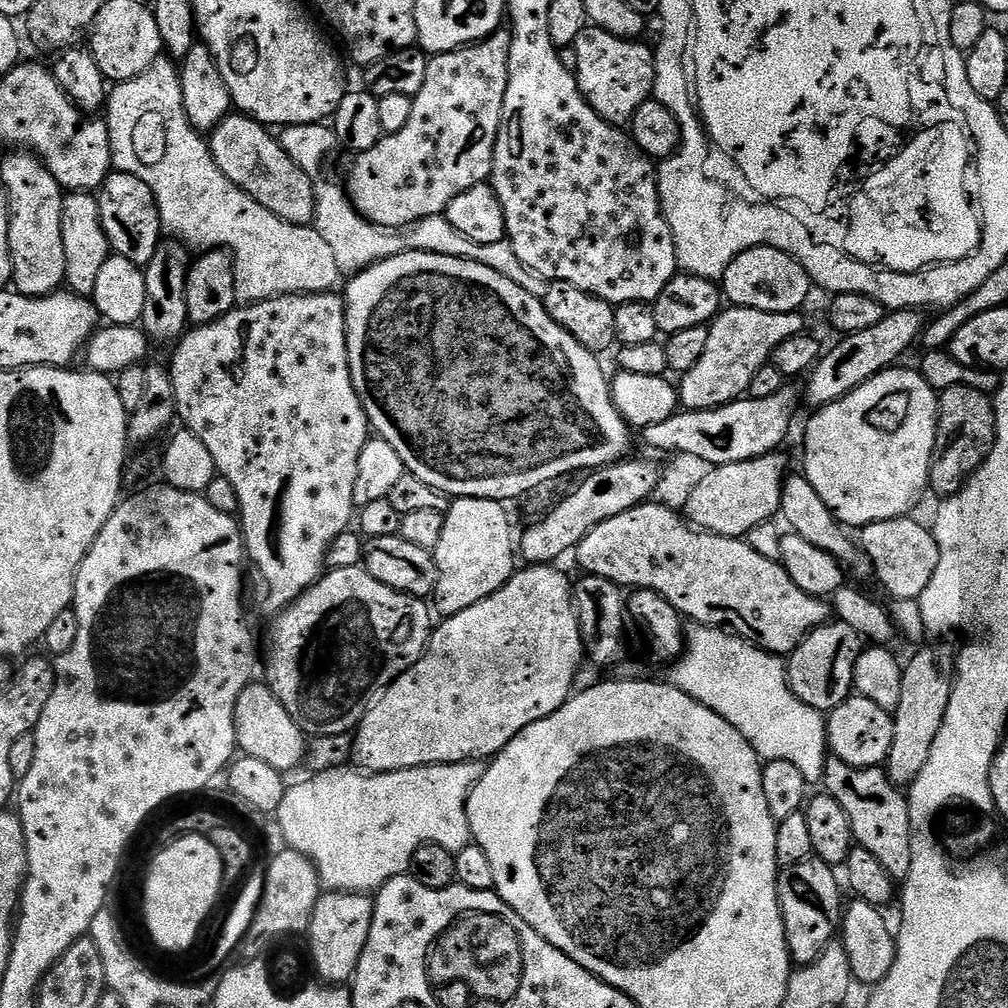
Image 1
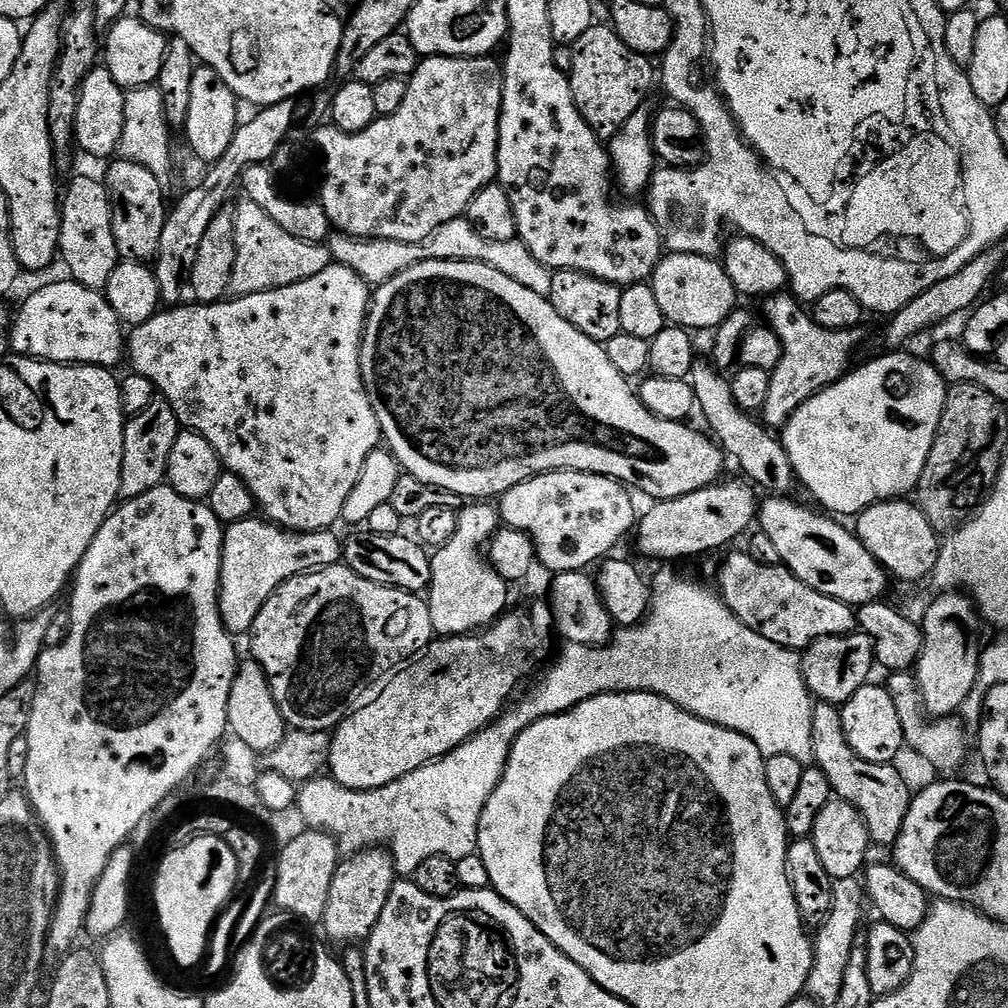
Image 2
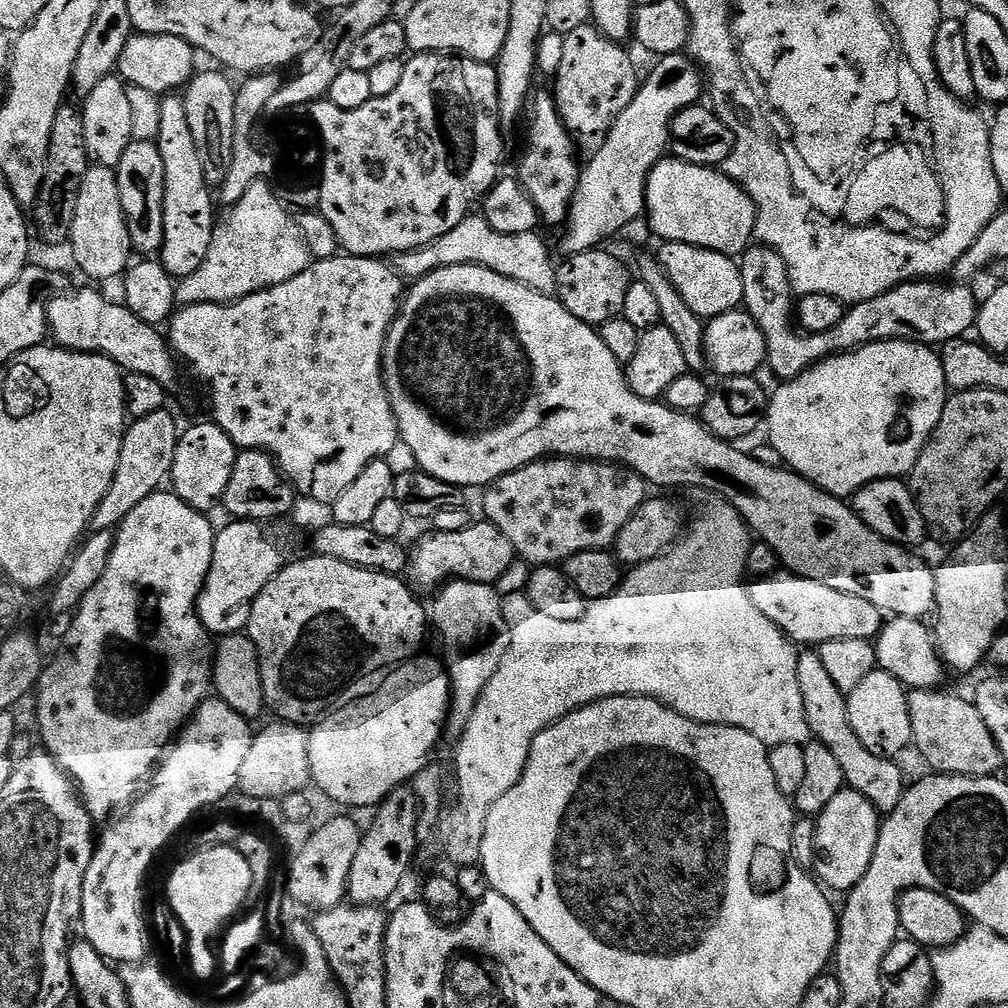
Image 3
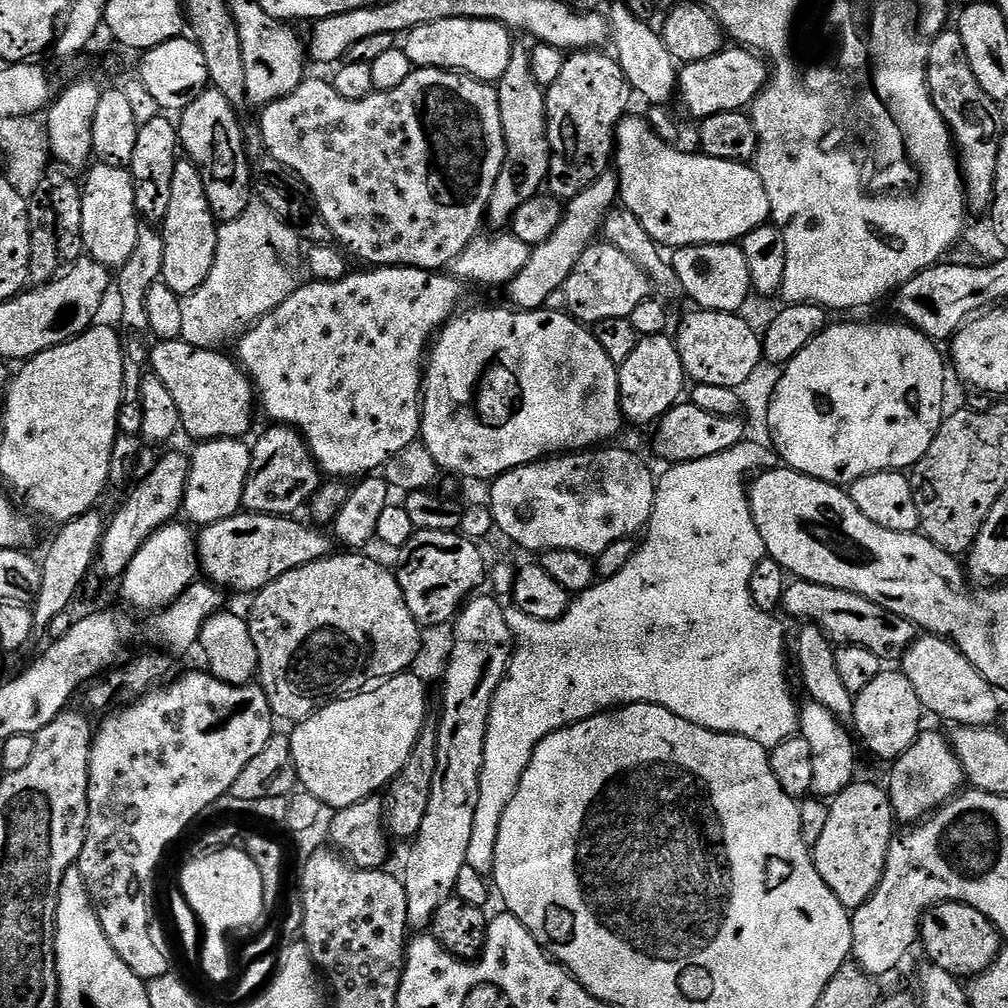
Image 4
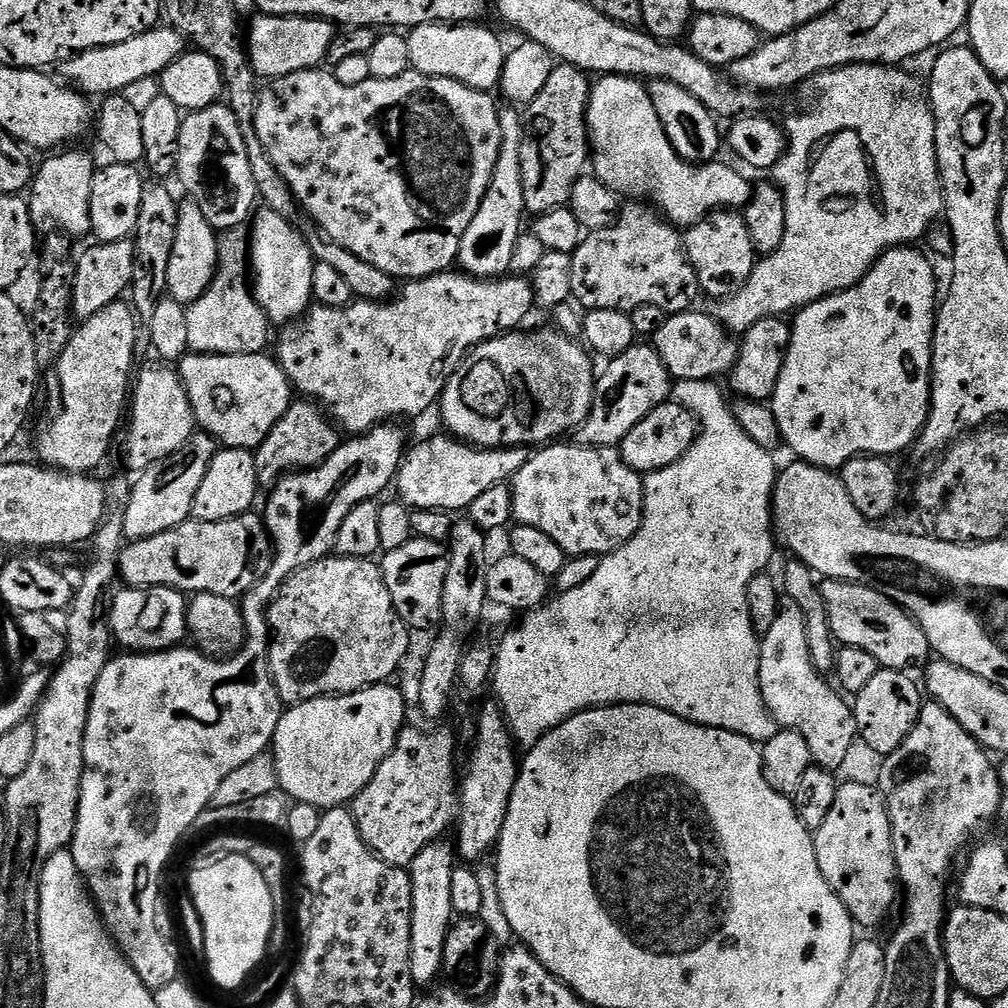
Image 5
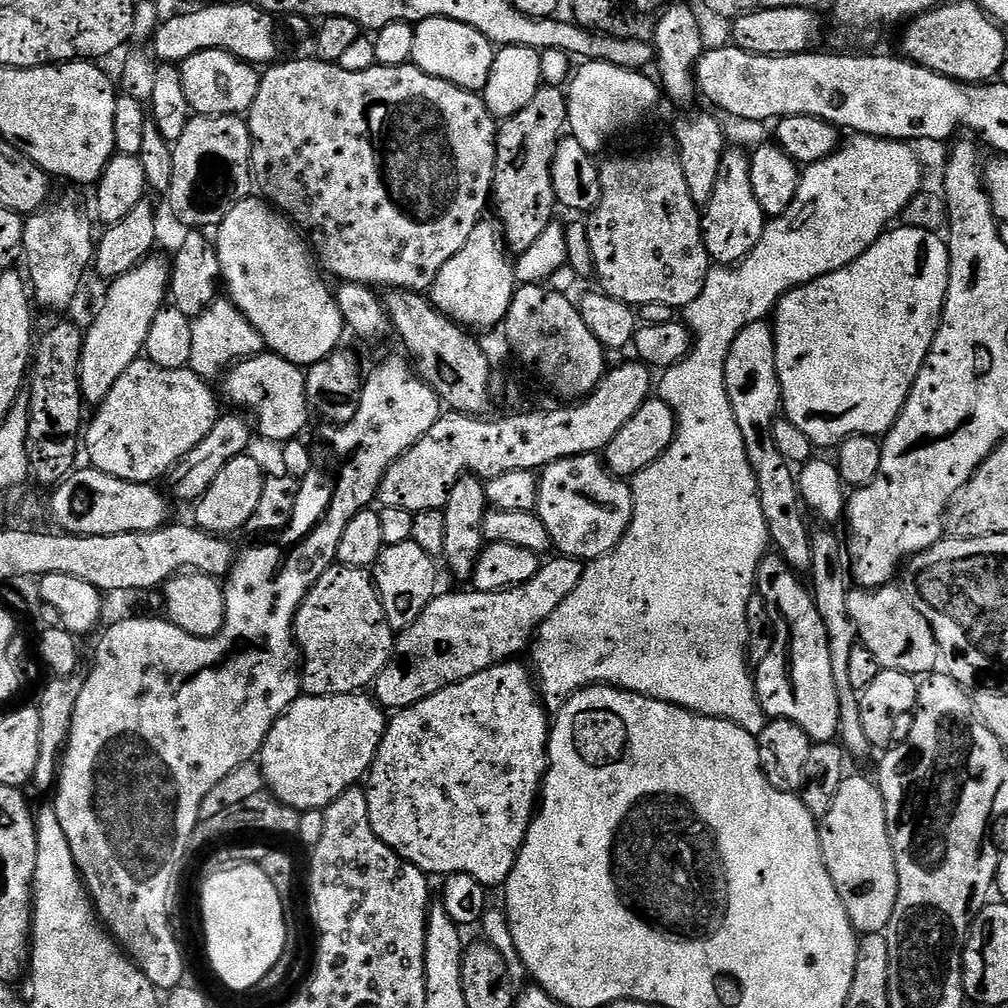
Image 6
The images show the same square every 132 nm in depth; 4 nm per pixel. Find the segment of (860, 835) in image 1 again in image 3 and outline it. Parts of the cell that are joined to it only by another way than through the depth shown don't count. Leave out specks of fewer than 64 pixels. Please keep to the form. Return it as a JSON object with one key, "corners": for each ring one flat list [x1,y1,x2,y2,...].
{"corners":[[819,651,800,652,798,690,802,690,802,710,806,710,806,726,811,739,817,744,826,746,826,750,834,754,838,766,842,766,845,785,862,794,862,798,869,800,877,812,887,814,894,811,906,791,904,772,896,765,895,759,875,756,870,754,870,750,866,750,866,746,862,746,858,734,854,734,854,726,850,726,848,697,838,690,838,686,834,686]]}

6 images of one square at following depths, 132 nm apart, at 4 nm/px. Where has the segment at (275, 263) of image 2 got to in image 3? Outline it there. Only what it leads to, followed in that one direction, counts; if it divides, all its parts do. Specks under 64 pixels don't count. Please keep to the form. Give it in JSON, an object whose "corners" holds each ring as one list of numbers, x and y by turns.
{"corners":[[469,214,465,220,458,222,454,230,450,230,450,234,446,234,441,240,434,241,426,248,421,248,419,252,403,253,395,261,394,268,401,277,419,278,437,272,439,268,450,268,459,264,477,264,489,268,508,280,533,288,536,292,552,294,557,291,558,268,555,263,552,265,552,260,548,257,548,244,540,234,536,232,509,236,498,234,498,230,490,227,480,214]]}

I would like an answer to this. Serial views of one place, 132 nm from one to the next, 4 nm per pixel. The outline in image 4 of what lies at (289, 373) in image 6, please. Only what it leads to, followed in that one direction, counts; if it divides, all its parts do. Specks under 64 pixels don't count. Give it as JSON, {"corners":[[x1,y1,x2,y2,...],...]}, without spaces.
{"corners":[[162,340,153,343,152,348,152,364,150,360,151,375,156,376,162,386,166,386,166,390,170,390,170,398,174,398,174,406,178,406,178,414,180,415,180,427,183,435,193,436,193,441,203,442,205,440,235,440,237,438,247,437,247,432,252,428,252,404,254,408,254,389,252,381,248,379,248,373,240,367,239,363,231,355,223,356,223,351,213,350,211,348,195,348,190,346,185,340]]}

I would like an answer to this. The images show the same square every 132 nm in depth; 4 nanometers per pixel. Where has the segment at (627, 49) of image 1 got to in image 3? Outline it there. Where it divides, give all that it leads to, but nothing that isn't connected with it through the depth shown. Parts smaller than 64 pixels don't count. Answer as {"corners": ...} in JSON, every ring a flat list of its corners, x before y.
{"corners":[[585,26,564,36,560,73,554,77,556,109,581,153,597,152,606,142,616,119,630,106,638,91,636,68,615,40]]}

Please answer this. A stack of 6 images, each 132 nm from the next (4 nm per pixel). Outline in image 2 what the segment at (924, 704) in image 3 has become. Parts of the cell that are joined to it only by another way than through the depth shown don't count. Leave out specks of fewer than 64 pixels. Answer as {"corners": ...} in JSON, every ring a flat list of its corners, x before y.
{"corners":[[911,671,894,672,887,677,886,687,890,698,894,698,894,707,898,710,898,719,902,721,902,730,904,731,904,742,909,749,913,748,926,763,932,768,937,768,940,774,946,774,950,768,956,768,968,756,968,732,963,728,965,725,961,723,956,716,941,716,939,718,932,718,926,715,924,705,920,700,920,692,916,689,916,677]]}

